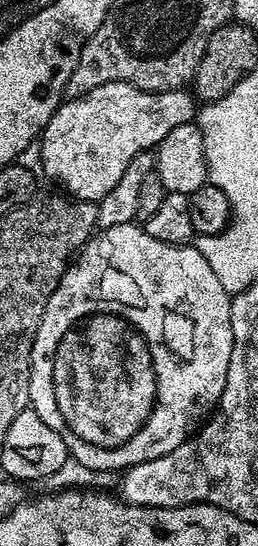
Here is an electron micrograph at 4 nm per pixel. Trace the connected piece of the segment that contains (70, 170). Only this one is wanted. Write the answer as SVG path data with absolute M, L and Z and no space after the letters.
M105 80L97 89L86 95L65 100L56 108L56 113L48 120L40 142L40 167L43 176L53 177L78 201L95 201L103 197L122 179L122 171L130 167L134 155L155 150L174 127L189 124L197 116L198 102L187 88L175 89L169 93L147 93L128 85L125 81Z

